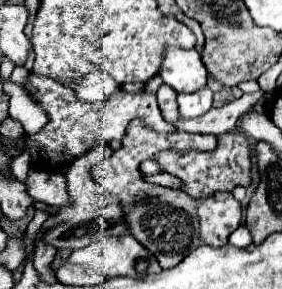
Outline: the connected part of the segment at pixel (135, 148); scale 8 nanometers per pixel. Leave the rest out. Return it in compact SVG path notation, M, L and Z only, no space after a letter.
M134 119L134 123L126 131L122 147L114 151L110 159L92 167L94 181L100 183L112 197L120 201L120 207L124 211L122 219L126 221L130 235L138 239L138 243L142 243L148 251L152 251L162 269L174 267L180 259L186 257L186 253L194 251L194 247L198 245L204 243L212 247L226 245L230 233L236 231L240 225L242 207L232 193L218 191L198 199L190 197L184 191L152 185L144 179L140 163L152 159L160 151L214 151L216 145L218 145L216 135L192 135L186 131L162 135L142 127L142 123Z

